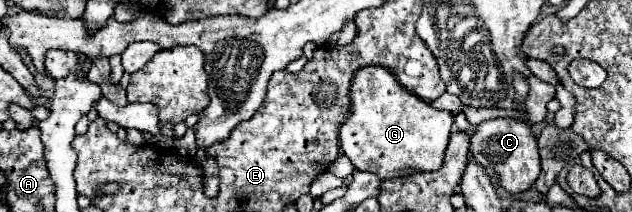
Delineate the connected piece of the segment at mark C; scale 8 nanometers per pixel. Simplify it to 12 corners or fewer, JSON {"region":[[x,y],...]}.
{"region":[[522,120],[478,124],[470,152],[510,194],[540,174],[536,136]]}

